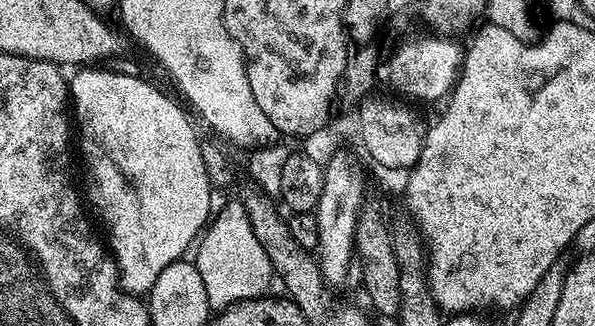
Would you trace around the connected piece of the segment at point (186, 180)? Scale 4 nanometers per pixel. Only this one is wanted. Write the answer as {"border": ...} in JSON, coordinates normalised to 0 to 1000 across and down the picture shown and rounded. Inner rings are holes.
{"border":[[[143,206],[124,221],[129,227],[114,252],[119,334],[126,350],[128,393],[129,383],[136,393],[136,482],[143,491],[145,525],[150,528],[150,604],[156,613],[156,629],[163,638],[163,653],[170,663],[178,709],[183,712],[180,752],[188,773],[190,798],[197,804],[200,871],[212,899],[244,905],[261,868],[261,856],[267,856],[267,831],[274,831],[274,819],[281,819],[287,807],[306,798],[316,779],[311,773],[316,764],[319,773],[321,755],[333,736],[339,706],[346,699],[355,666],[355,641],[351,653],[355,571],[338,485],[341,445],[339,436],[331,436],[331,408],[324,399],[323,377],[318,374],[319,350],[309,331],[304,337],[281,288],[269,285],[254,252],[242,248],[237,236],[222,236],[217,224],[188,224],[183,212],[170,209],[176,206]]]}

